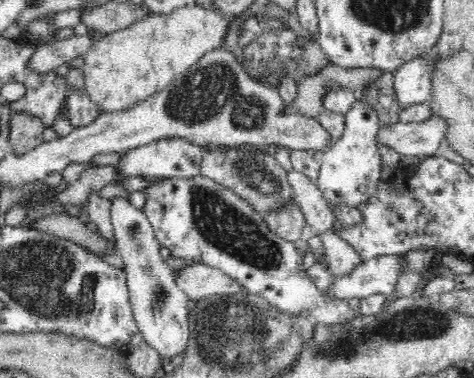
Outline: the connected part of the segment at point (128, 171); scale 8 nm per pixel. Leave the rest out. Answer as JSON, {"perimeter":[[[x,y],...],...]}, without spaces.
{"perimeter":[[[183,138],[160,139],[141,146],[137,150],[126,151],[119,158],[118,169],[125,177],[193,178],[200,173],[201,158],[204,149]]]}

